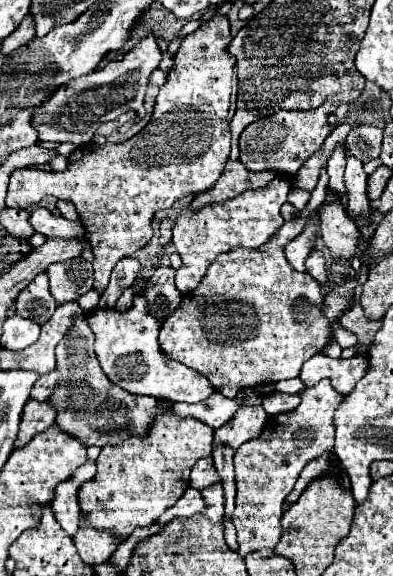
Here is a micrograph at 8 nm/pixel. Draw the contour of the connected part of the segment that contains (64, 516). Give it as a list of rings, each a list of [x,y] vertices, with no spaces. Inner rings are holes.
[[[85,463],[77,469],[77,473],[73,477],[69,477],[69,481],[57,485],[55,489],[55,499],[51,501],[51,509],[55,513],[55,519],[59,521],[61,529],[67,535],[75,535],[79,529],[79,499],[77,493],[81,489],[81,485],[85,481],[91,481],[95,475],[95,463]]]

